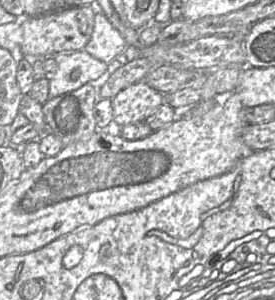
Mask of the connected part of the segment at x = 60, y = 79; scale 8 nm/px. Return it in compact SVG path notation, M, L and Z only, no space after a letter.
M84 49L50 57L54 57L58 70L55 77L49 81L49 99L77 90L87 83L99 84L110 73L109 64L94 58Z

